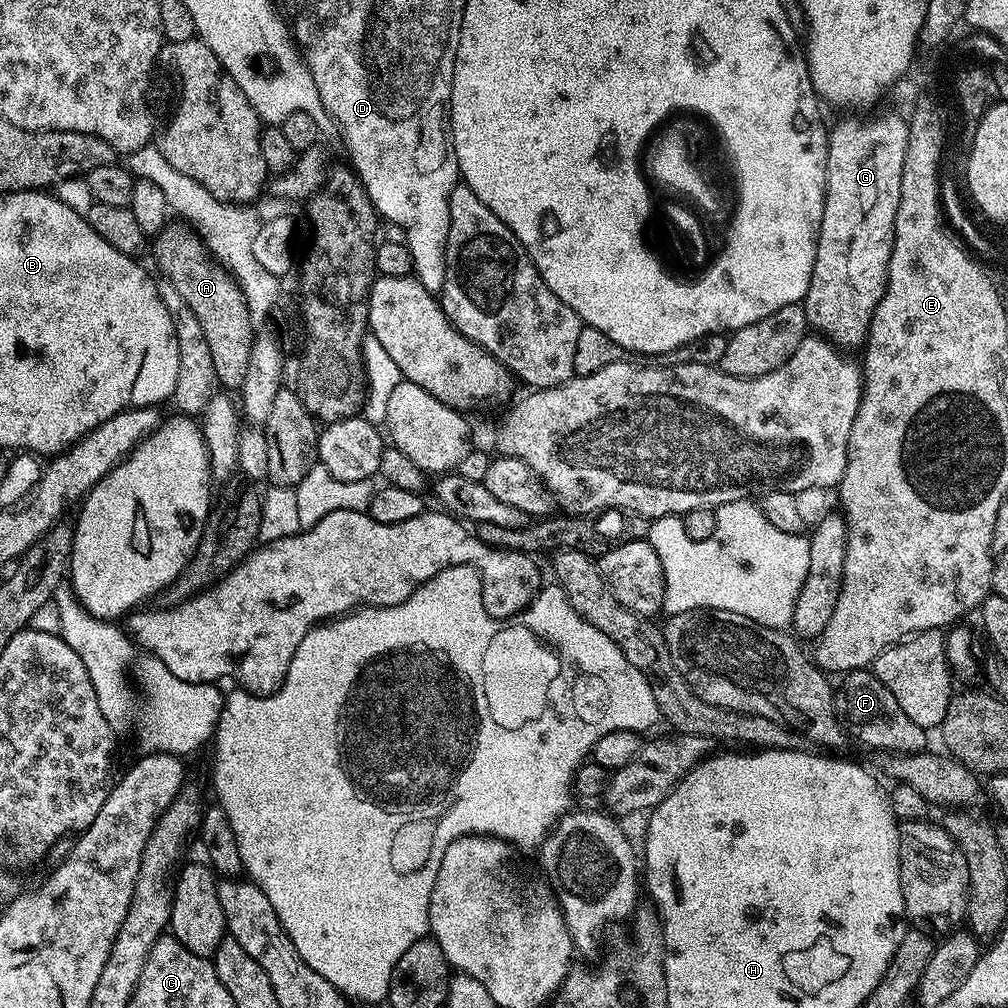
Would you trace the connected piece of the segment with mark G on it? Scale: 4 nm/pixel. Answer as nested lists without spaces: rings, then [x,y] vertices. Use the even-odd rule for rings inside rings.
[[[886,116],[882,120],[872,120],[869,124],[859,124],[856,120],[848,120],[845,124],[834,127],[828,133],[828,165],[826,166],[826,194],[824,195],[824,209],[822,210],[822,222],[820,223],[820,237],[816,240],[816,257],[814,258],[814,270],[810,274],[810,286],[806,290],[804,299],[804,313],[808,319],[809,329],[819,334],[829,344],[837,349],[859,349],[867,341],[868,327],[872,321],[874,310],[878,302],[882,302],[884,291],[888,285],[888,267],[890,266],[890,254],[894,246],[894,222],[898,214],[898,198],[902,186],[902,162],[908,145],[908,126],[905,117]]]

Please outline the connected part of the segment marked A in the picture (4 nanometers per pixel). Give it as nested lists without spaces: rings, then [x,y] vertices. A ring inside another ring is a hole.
[[[169,222],[157,232],[150,252],[156,255],[160,276],[182,294],[182,299],[202,325],[202,334],[210,345],[210,359],[214,361],[217,385],[224,390],[239,390],[246,382],[246,369],[250,367],[250,350],[254,321],[248,309],[248,299],[232,273],[208,251],[204,239],[195,228],[184,222]],[[176,223],[176,224],[175,224]],[[232,388],[232,389],[228,389]]]

